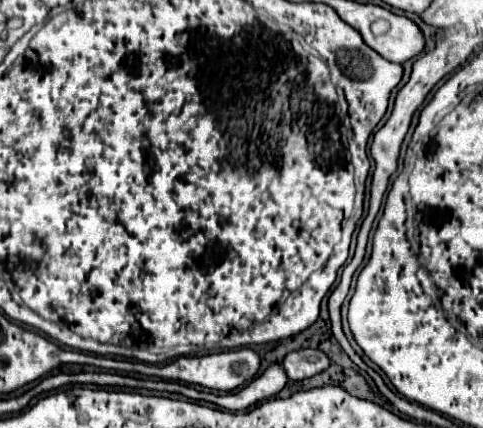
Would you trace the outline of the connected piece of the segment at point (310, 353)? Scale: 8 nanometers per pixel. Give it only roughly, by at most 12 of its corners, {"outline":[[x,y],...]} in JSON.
{"outline":[[317,349],[293,351],[283,359],[289,379],[301,381],[329,367]]}

